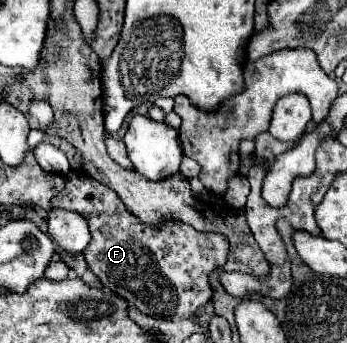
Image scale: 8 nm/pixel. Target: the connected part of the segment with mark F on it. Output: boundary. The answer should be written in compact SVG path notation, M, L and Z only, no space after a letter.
M77 172L67 174L65 190L61 190L51 204L53 208L75 210L87 220L91 242L83 250L83 256L89 268L97 274L97 278L105 288L125 298L131 306L159 320L181 320L181 318L195 318L195 312L211 300L209 274L215 268L221 268L229 258L229 240L223 234L203 234L183 222L165 222L159 228L143 224L123 206L123 202L117 198L117 194L113 194L113 190L101 186L101 182L89 176L83 174L77 176Z

